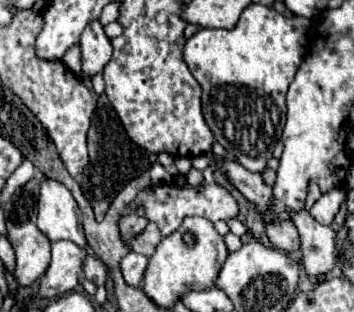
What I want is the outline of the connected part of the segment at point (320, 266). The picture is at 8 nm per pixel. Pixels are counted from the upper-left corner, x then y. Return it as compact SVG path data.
M305 209L303 213L293 215L293 223L301 235L301 253L307 275L317 277L321 273L329 273L337 259L335 231L317 223Z

